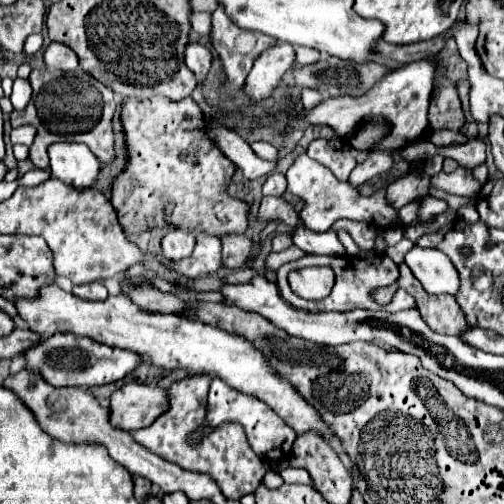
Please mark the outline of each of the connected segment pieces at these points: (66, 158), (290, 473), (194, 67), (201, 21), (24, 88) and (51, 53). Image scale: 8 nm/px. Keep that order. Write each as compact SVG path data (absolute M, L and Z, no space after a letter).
M54 143L48 147L48 155L50 173L62 183L78 191L86 191L96 183L100 161L88 147L76 143Z
M288 467L288 469L280 471L280 475L282 475L282 479L284 479L288 485L294 485L294 483L308 485L308 483L312 481L306 469L294 469L294 467Z
M188 43L186 53L184 53L184 63L194 75L206 75L212 63L212 55L204 45Z
M192 13L190 25L192 25L192 31L196 31L198 35L208 35L208 31L210 31L210 13Z
M16 79L16 81L14 81L12 95L10 95L14 109L16 109L16 111L22 111L22 109L28 105L30 97L32 97L32 87L30 87L30 83L28 83L28 81L22 81L22 79Z
M50 43L44 53L44 61L48 67L60 71L74 71L78 67L78 55L64 43Z

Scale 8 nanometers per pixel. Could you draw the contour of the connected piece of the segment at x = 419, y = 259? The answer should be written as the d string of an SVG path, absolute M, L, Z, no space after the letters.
M416 245L406 255L404 261L408 263L414 277L422 283L422 287L430 295L440 295L440 293L454 295L456 293L456 287L460 283L456 267L452 265L452 261L442 251L422 249Z

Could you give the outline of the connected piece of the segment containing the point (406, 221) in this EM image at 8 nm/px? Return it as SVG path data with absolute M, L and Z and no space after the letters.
M416 201L408 203L406 207L402 207L402 209L398 211L400 225L402 225L402 227L408 227L412 221L416 221L416 211L418 211L418 203L416 203Z

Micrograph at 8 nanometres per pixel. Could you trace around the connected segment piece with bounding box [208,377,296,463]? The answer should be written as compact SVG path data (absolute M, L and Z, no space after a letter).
M214 377L210 383L208 393L208 423L212 427L218 427L224 421L238 421L244 425L244 431L248 435L248 441L254 449L254 453L260 457L266 457L268 461L282 461L290 455L292 443L296 441L296 433L276 415L272 407L268 407L260 399L252 399L252 395L244 395L232 387L228 387L220 377Z

